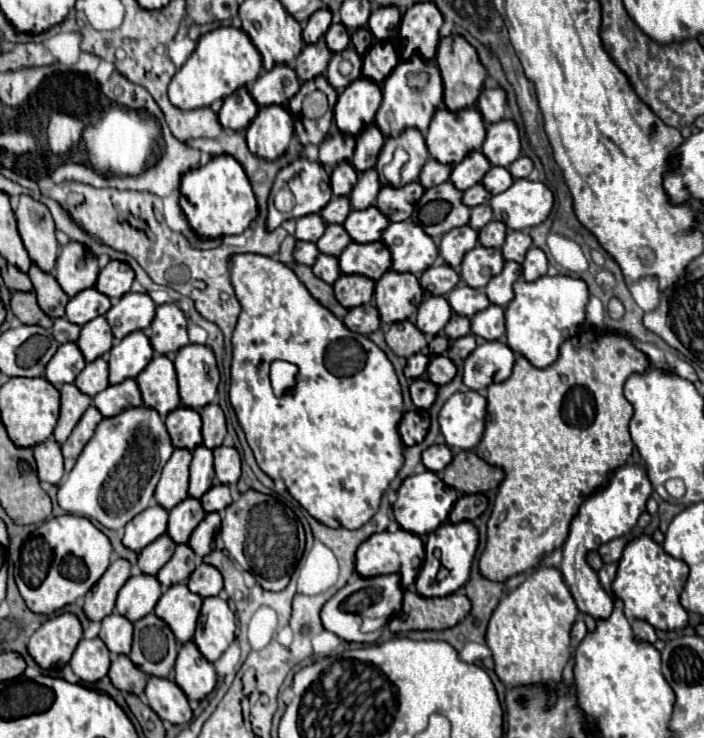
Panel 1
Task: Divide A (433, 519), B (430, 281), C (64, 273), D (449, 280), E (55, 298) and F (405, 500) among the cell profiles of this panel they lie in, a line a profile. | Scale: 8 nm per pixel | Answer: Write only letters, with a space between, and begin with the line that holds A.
A F
B D
C
E

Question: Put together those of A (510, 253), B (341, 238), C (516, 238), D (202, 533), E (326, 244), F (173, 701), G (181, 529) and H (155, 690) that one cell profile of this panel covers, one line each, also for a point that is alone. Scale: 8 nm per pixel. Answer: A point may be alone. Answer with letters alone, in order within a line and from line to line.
A C
B E
D
F H
G

